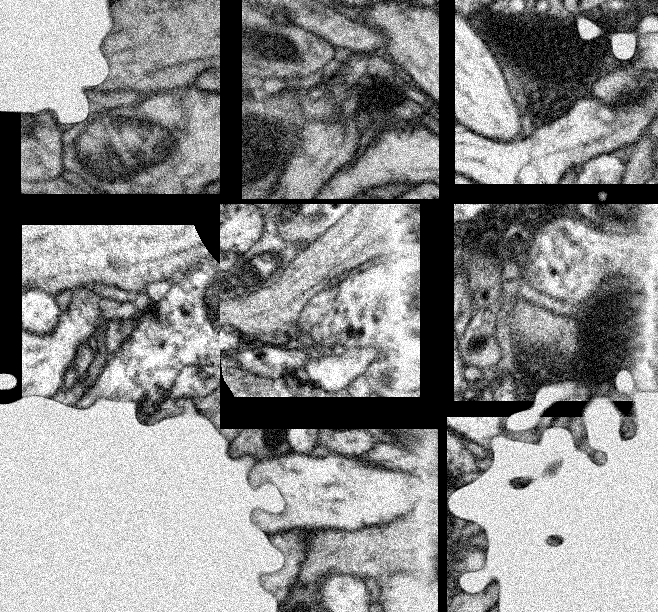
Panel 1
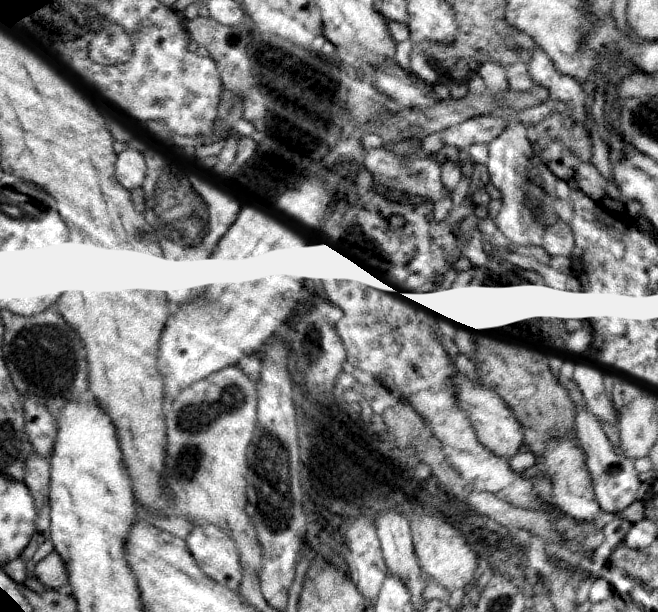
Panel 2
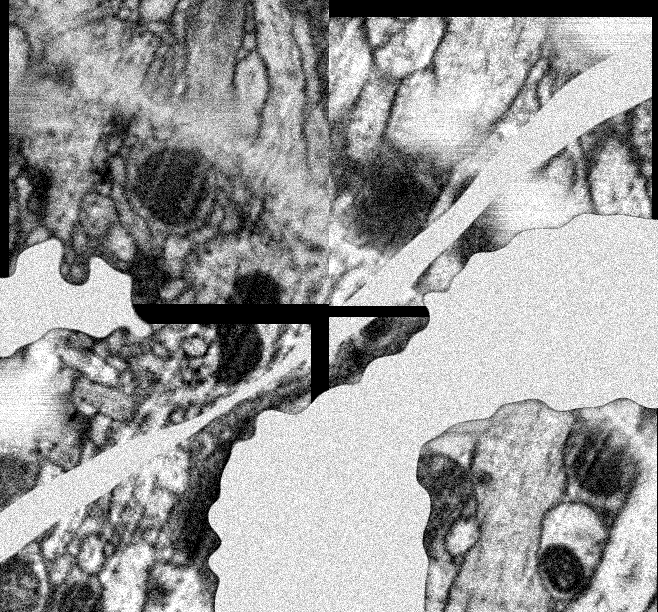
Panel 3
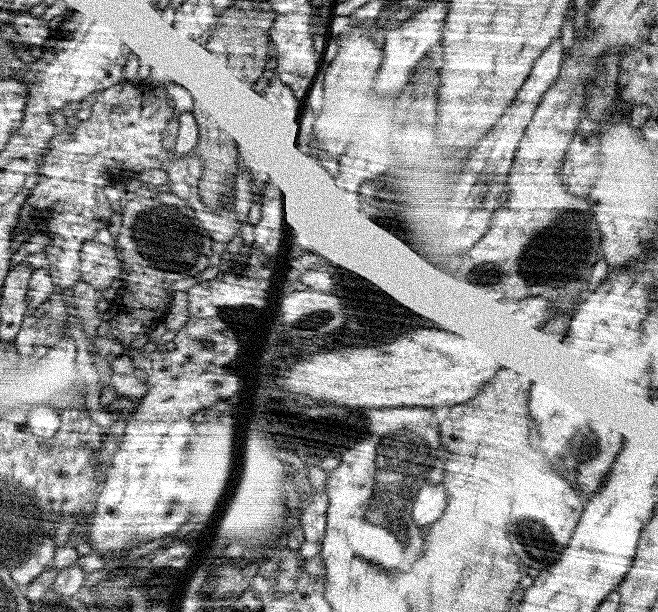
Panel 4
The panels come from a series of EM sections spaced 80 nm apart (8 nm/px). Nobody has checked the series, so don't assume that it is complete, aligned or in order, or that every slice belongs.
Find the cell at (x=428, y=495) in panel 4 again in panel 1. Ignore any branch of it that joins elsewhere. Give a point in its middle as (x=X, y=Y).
(x=39, y=311)

